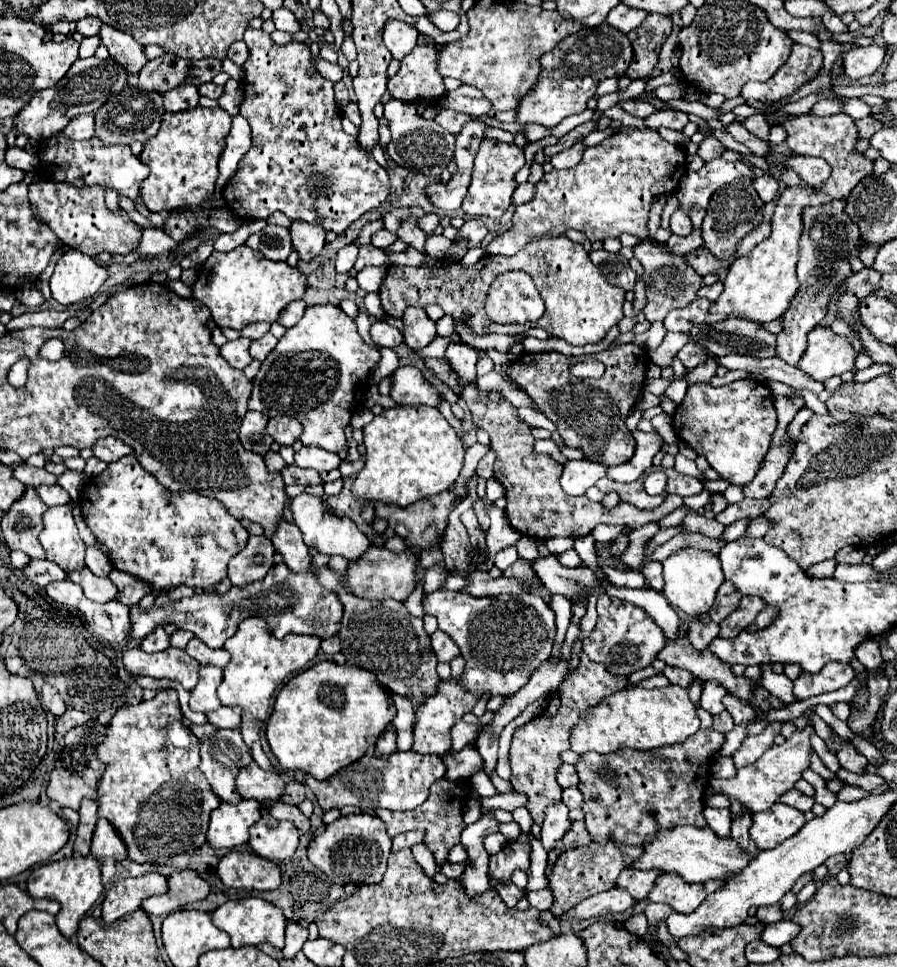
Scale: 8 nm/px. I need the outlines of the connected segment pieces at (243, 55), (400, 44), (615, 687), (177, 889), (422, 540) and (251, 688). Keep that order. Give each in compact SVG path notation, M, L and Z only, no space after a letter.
M237 41L233 43L233 47L229 47L229 59L235 63L235 65L243 65L249 57L249 49L245 45L245 41Z
M389 19L389 23L385 23L383 27L383 43L391 51L391 55L399 61L405 55L409 55L409 51L417 43L417 37L419 37L419 31L399 19Z
M581 653L581 663L575 669L575 673L561 683L555 695L551 695L551 701L543 713L539 713L533 721L527 725L515 729L511 751L509 751L509 765L511 765L511 785L515 791L525 793L529 797L527 809L535 823L543 823L545 807L561 801L561 785L555 779L557 767L561 765L559 755L569 749L569 735L571 729L577 725L581 713L589 707L595 707L601 703L603 697L613 695L627 687L627 677L613 677L609 671L605 671L605 665L593 663L585 653Z
M177 871L173 877L169 877L169 891L163 895L147 897L141 903L141 909L147 915L169 915L187 903L205 899L209 895L209 889L209 883L201 879L197 871Z
M449 491L435 495L433 499L425 499L421 503L413 503L413 507L381 507L381 503L373 503L377 509L377 517L385 517L389 527L403 537L409 545L421 549L431 543L441 543L441 537L447 527L447 515L451 513L451 505L457 497Z
M249 617L241 621L235 635L225 641L225 649L231 653L231 661L223 669L225 677L217 689L217 695L221 699L221 705L237 705L243 709L239 731L243 735L245 745L251 749L253 759L263 769L271 769L271 763L263 753L259 739L259 731L269 719L269 699L283 681L303 671L315 659L319 645L321 639L313 639L307 635L287 635L285 639L275 639L269 631L269 625L261 617Z

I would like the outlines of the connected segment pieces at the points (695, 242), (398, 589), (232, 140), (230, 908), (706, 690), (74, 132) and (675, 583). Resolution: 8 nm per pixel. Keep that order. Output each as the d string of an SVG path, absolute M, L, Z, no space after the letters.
M693 229L689 235L685 237L679 237L679 235L671 235L671 239L667 241L669 247L677 253L689 253L689 251L695 251L695 247L699 247L703 241L701 241L701 231L699 229Z
M373 543L357 561L349 561L347 567L347 583L353 595L363 599L397 599L405 601L409 593L415 589L415 555L409 551L393 553L385 547L375 547Z
M241 115L233 117L233 125L231 125L231 131L229 131L225 143L227 143L227 147L225 147L225 151L221 155L221 161L219 161L219 179L217 179L219 187L227 185L227 181L237 171L239 159L251 147L251 127Z
M247 897L247 899L239 899L239 901L227 901L211 913L211 919L221 931L225 931L231 937L231 947L269 943L277 949L283 949L283 945L285 945L283 935L285 935L287 919L285 919L285 915L281 913L279 907L275 907L273 903L269 903L261 897Z
M705 681L703 685L703 695L701 695L701 707L707 709L711 715L717 715L723 711L723 695L727 693L725 687L721 687L721 683L717 681Z
M77 115L69 121L69 125L63 129L63 135L69 139L91 139L95 131L95 119L93 115Z
M697 549L677 551L677 553L673 553L673 557L665 559L663 575L665 575L663 595L667 597L667 601L675 609L687 613L693 619L697 619L701 615L709 615L715 609L717 591L725 581L717 555L709 555L709 551L697 551Z

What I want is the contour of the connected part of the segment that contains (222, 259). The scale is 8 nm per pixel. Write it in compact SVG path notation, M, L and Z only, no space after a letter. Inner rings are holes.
M241 245L227 253L213 251L201 267L201 273L191 289L193 297L211 309L217 327L243 329L245 325L257 321L277 321L279 313L291 301L303 299L307 289L307 277L297 267L291 267L285 261L271 261L259 251Z

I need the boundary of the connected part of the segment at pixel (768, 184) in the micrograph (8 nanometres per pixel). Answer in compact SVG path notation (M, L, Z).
M765 173L765 175L757 177L753 181L753 187L757 189L757 193L759 193L759 197L761 197L763 203L773 201L777 197L777 193L779 193L779 181L771 173Z

